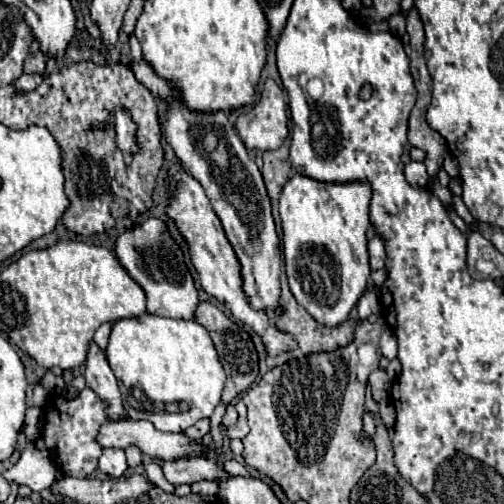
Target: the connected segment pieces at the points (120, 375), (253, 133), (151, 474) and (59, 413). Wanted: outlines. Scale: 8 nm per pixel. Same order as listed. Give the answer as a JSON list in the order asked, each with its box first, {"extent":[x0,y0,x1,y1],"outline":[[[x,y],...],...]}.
[{"extent":[106,314,226,432],"outline":[[[154,314],[118,320],[112,326],[106,358],[118,380],[126,416],[148,420],[156,430],[184,432],[194,422],[210,418],[222,402],[226,372],[208,330],[194,320],[172,320]]]},{"extent":[236,80,288,152],"outline":[[[266,80],[260,102],[236,118],[236,130],[248,152],[276,150],[288,136],[284,92],[274,80]]]},{"extent":[144,462,174,493],"outline":[[[150,462],[144,465],[144,468],[150,481],[154,482],[154,484],[162,488],[166,493],[174,493],[174,486],[166,480],[158,463]]]},{"extent":[42,388,108,478],"outline":[[[84,388],[72,400],[68,400],[64,396],[52,396],[50,398],[50,402],[44,408],[46,424],[44,424],[42,436],[46,440],[46,446],[54,458],[60,474],[74,476],[74,478],[86,478],[96,470],[102,448],[94,442],[94,438],[96,438],[98,428],[104,422],[108,422],[104,410],[106,410],[104,402],[90,388]]]}]

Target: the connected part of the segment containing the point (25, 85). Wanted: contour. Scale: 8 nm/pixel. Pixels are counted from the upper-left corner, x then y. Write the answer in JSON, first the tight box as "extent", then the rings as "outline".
{"extent":[14,74,42,92],"outline":[[[22,74],[14,82],[14,88],[18,88],[20,92],[30,92],[30,90],[34,90],[40,84],[40,80],[42,80],[42,76],[38,76],[38,74]]]}

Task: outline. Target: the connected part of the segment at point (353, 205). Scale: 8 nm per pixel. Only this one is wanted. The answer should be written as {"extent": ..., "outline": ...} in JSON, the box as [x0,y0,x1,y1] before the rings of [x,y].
{"extent":[280,172,372,324],"outline":[[[298,172],[282,188],[280,218],[290,290],[320,324],[342,324],[368,286],[372,272],[366,250],[370,194],[368,182],[328,184]]]}

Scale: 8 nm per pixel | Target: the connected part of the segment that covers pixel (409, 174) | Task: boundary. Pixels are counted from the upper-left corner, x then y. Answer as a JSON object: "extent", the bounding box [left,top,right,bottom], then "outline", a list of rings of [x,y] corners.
{"extent":[404,162,428,188],"outline":[[[408,162],[404,168],[404,176],[406,180],[416,186],[416,188],[426,188],[428,186],[428,174],[426,174],[426,166],[422,162]]]}

